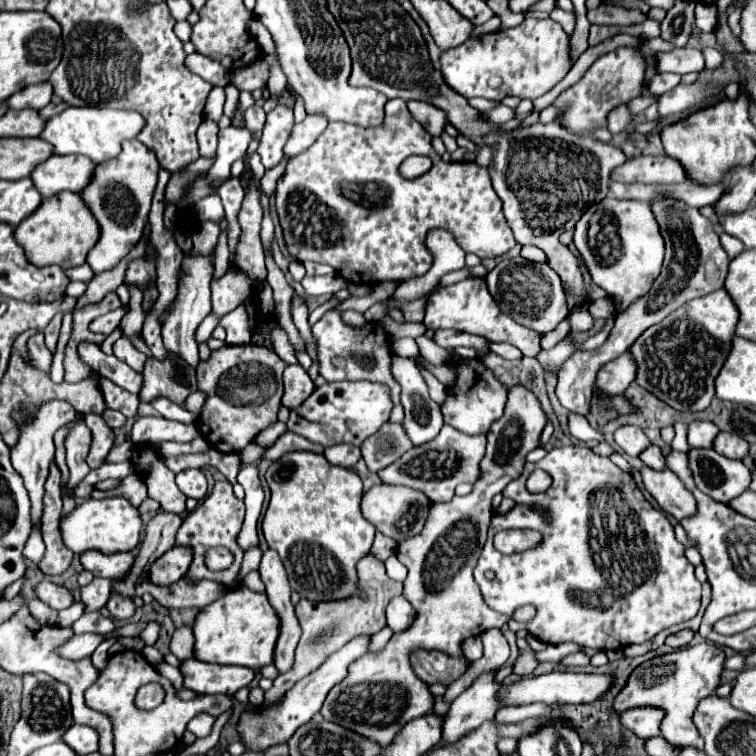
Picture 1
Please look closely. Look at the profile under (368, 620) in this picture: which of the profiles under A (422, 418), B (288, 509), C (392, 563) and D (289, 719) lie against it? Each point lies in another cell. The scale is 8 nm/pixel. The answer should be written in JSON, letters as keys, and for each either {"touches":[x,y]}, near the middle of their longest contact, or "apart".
{"A":"apart","B":{"touches":[328,600]},"C":{"touches":[389,576]},"D":{"touches":[311,672]}}

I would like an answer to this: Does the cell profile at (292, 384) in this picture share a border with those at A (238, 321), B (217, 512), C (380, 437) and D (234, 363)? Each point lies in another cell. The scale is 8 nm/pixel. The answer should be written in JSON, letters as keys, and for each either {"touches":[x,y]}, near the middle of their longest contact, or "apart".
{"A":"apart","B":"apart","C":"apart","D":{"touches":[282,384]}}

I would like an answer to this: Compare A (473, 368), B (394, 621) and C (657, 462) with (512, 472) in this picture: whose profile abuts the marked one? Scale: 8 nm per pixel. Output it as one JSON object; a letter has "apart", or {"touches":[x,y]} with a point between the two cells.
{"A":{"touches":[502,412]},"B":{"touches":[414,614]},"C":"apart"}

